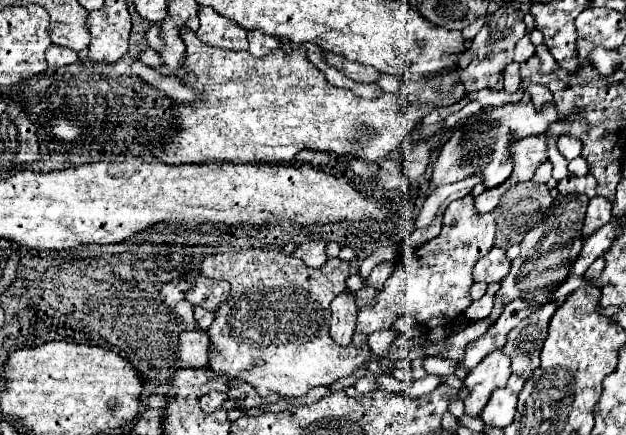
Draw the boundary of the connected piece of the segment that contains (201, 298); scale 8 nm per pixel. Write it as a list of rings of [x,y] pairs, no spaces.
[[[201,274],[197,276],[195,286],[187,292],[187,298],[195,304],[195,306],[203,306],[205,310],[213,312],[219,308],[221,302],[225,302],[229,298],[229,284],[227,282],[217,282],[217,280],[209,280],[203,278]]]

